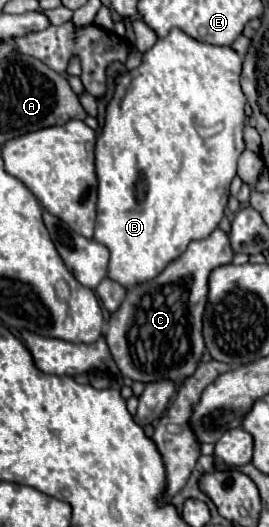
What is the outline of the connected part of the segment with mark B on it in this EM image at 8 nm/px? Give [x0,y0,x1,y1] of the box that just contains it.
[94,29,246,287]

